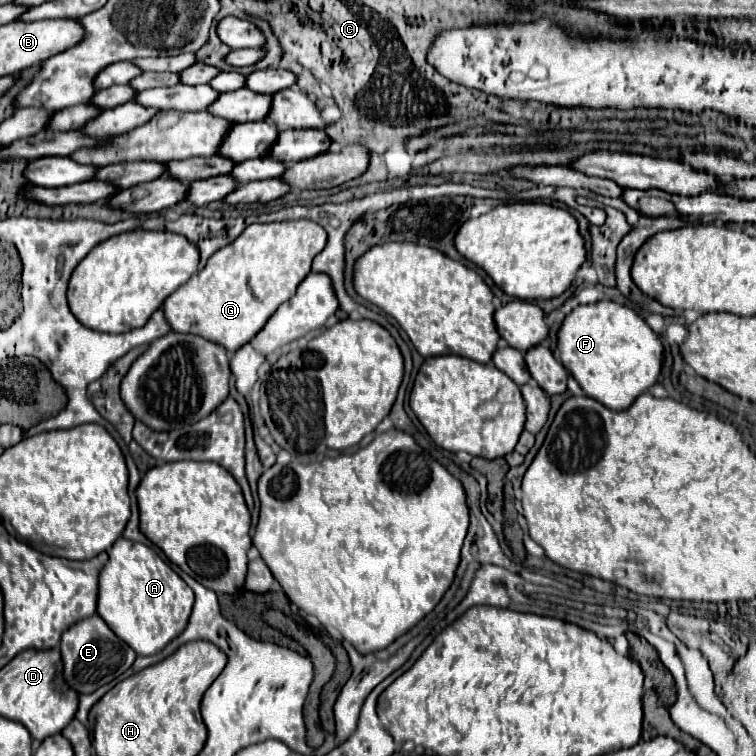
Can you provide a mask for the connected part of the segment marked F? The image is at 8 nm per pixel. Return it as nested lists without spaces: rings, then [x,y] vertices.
[[[610,300],[576,306],[562,320],[556,336],[562,366],[572,374],[586,396],[598,400],[606,408],[626,410],[660,374],[662,342],[628,306]]]

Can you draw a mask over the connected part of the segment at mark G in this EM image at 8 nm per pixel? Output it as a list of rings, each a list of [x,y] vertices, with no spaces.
[[[284,220],[272,224],[250,224],[234,242],[220,248],[210,256],[204,270],[196,272],[188,282],[184,282],[176,292],[164,300],[164,318],[172,332],[198,334],[214,344],[226,348],[228,356],[236,352],[242,344],[252,340],[258,330],[268,322],[276,308],[294,296],[298,284],[310,272],[312,258],[326,246],[326,232],[320,224],[312,220]]]

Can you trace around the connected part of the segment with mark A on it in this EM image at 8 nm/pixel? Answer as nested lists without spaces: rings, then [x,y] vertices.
[[[118,538],[108,552],[108,562],[98,576],[98,616],[110,630],[134,648],[140,656],[160,652],[188,624],[194,604],[194,592],[188,584],[142,542]]]

